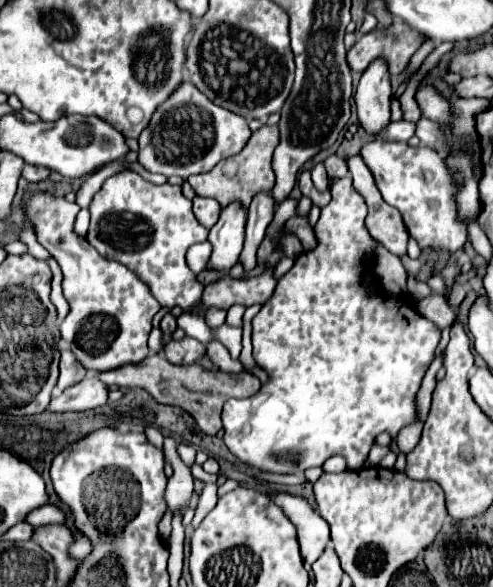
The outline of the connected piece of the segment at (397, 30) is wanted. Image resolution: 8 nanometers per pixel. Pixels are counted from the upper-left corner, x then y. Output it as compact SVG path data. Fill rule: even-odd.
M394 21L390 27L376 27L370 33L362 35L360 39L356 39L356 45L348 51L348 65L352 67L352 71L362 73L374 59L384 59L388 63L388 69L392 75L398 75L404 71L406 63L410 61L410 57L418 51L418 47L426 41L426 35L408 27L404 21Z

